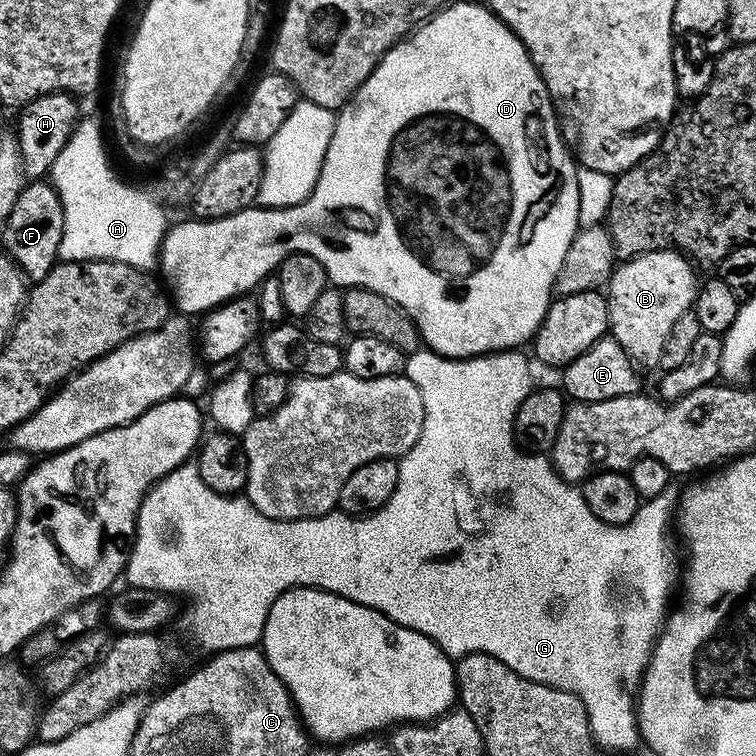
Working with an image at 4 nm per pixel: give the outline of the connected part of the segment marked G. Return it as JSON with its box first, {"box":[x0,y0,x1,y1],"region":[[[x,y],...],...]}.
{"box":[127,350,678,748],"region":[[[417,350],[405,359],[403,375],[408,376],[422,394],[422,434],[399,461],[400,473],[394,494],[390,494],[388,501],[377,512],[370,512],[366,516],[350,516],[347,512],[333,510],[325,516],[311,516],[309,520],[266,518],[266,514],[257,510],[243,495],[223,496],[210,490],[210,486],[202,482],[195,463],[178,465],[144,493],[144,501],[140,503],[140,512],[136,515],[136,539],[128,554],[127,583],[134,588],[151,588],[154,592],[171,594],[173,597],[185,596],[189,600],[188,632],[193,642],[205,648],[208,654],[259,645],[264,634],[264,617],[270,614],[270,606],[274,606],[282,593],[291,588],[321,588],[350,598],[362,606],[370,606],[394,622],[430,638],[449,658],[485,652],[510,666],[510,670],[522,674],[522,678],[572,692],[586,706],[588,725],[592,727],[593,737],[601,748],[634,747],[638,744],[638,689],[644,679],[648,658],[652,655],[652,646],[664,627],[666,609],[669,607],[668,591],[678,584],[676,556],[668,541],[668,524],[670,528],[674,516],[674,496],[671,491],[663,492],[653,500],[643,501],[630,522],[604,524],[584,501],[583,491],[563,480],[547,455],[521,450],[512,435],[512,422],[516,418],[518,406],[534,391],[534,383],[532,368],[520,352],[523,351],[505,350],[487,356],[472,356],[469,360],[449,360],[436,352]]]}

